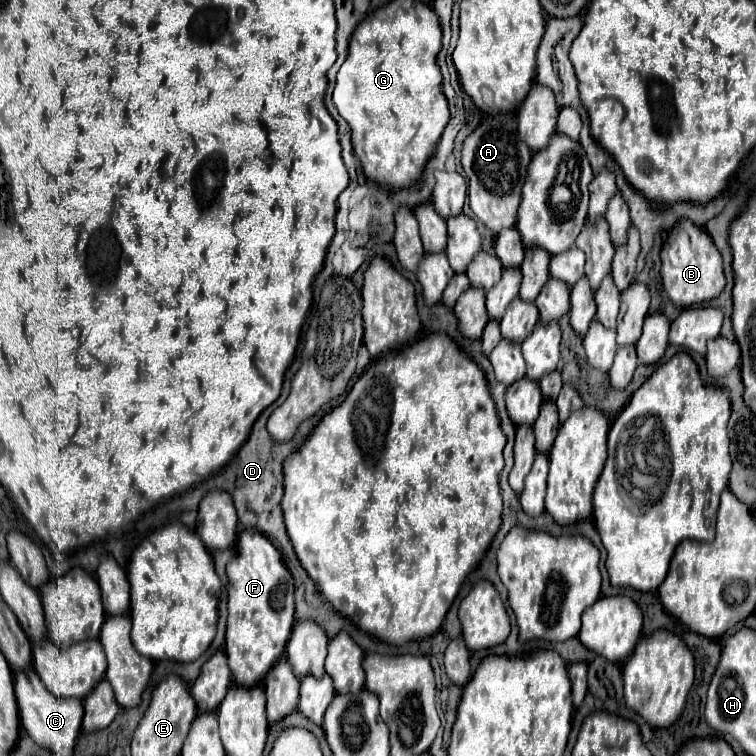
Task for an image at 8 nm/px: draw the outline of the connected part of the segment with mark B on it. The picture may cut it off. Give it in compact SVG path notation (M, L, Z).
M680 220L670 230L670 238L662 246L660 260L660 276L664 290L676 306L692 306L714 300L726 286L726 278L722 272L722 256L718 248L714 246L710 234L704 228L696 226L692 220Z

